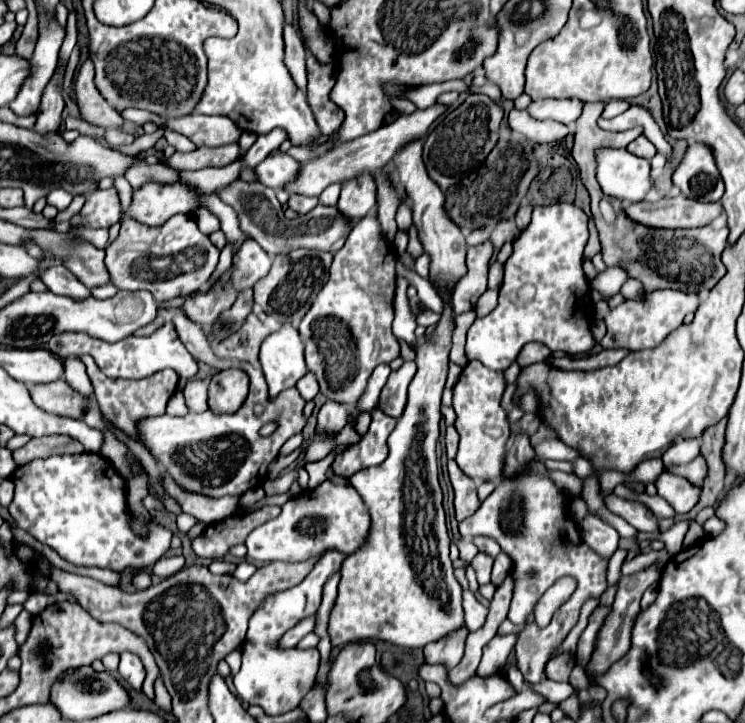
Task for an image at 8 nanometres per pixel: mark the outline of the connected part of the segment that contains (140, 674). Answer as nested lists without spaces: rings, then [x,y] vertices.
[[[122,652],[118,672],[120,672],[120,676],[122,676],[134,690],[140,690],[140,688],[142,688],[142,682],[144,682],[144,678],[146,678],[146,672],[144,672],[144,666],[142,666],[142,660],[138,658],[138,654]]]

